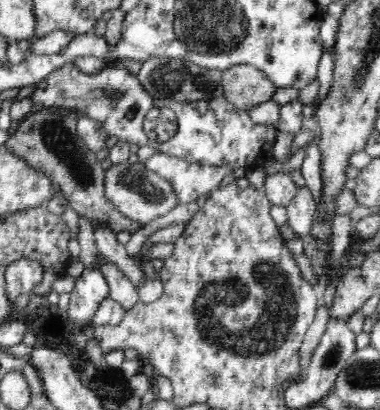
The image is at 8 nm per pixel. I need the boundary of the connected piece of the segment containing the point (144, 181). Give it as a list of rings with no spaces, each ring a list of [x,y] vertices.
[[[142,162],[135,163],[133,167],[126,164],[112,165],[105,171],[104,184],[106,184],[104,189],[106,200],[110,200],[114,208],[125,217],[138,223],[146,224],[178,205],[178,198],[170,181],[146,169]]]

